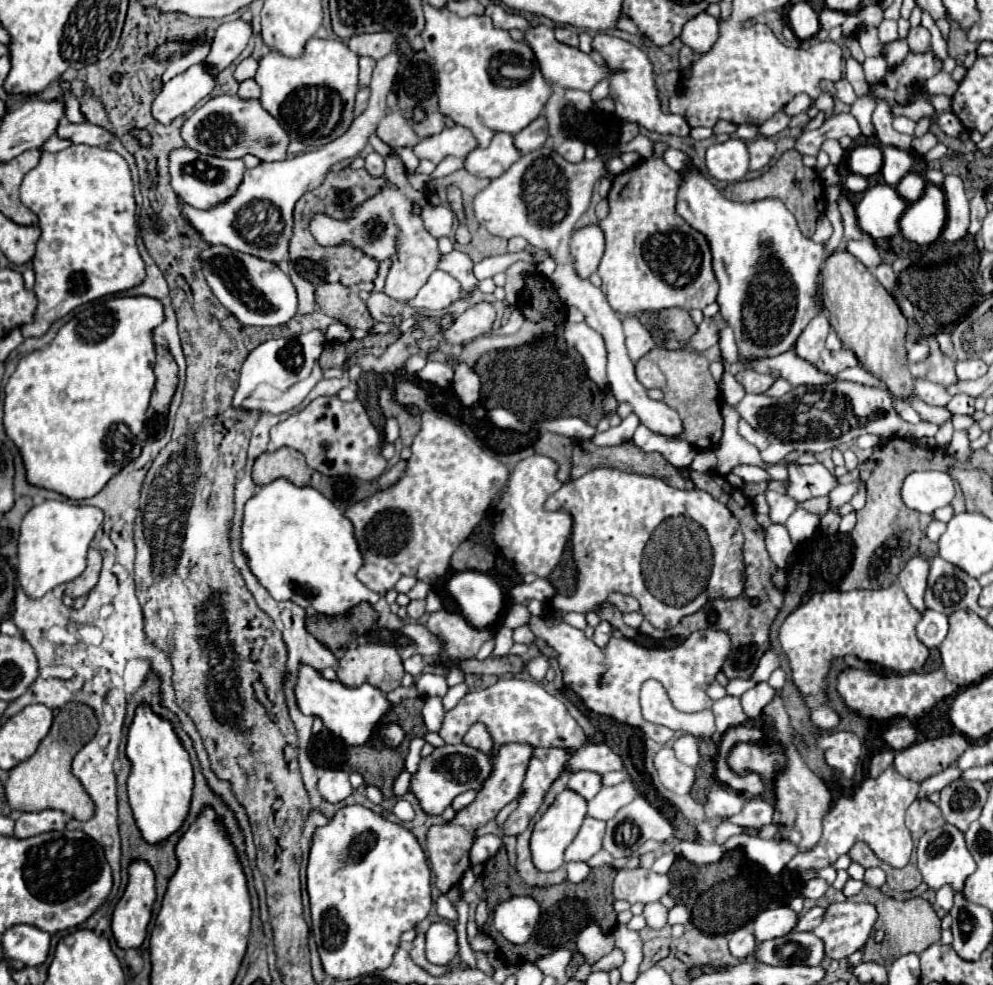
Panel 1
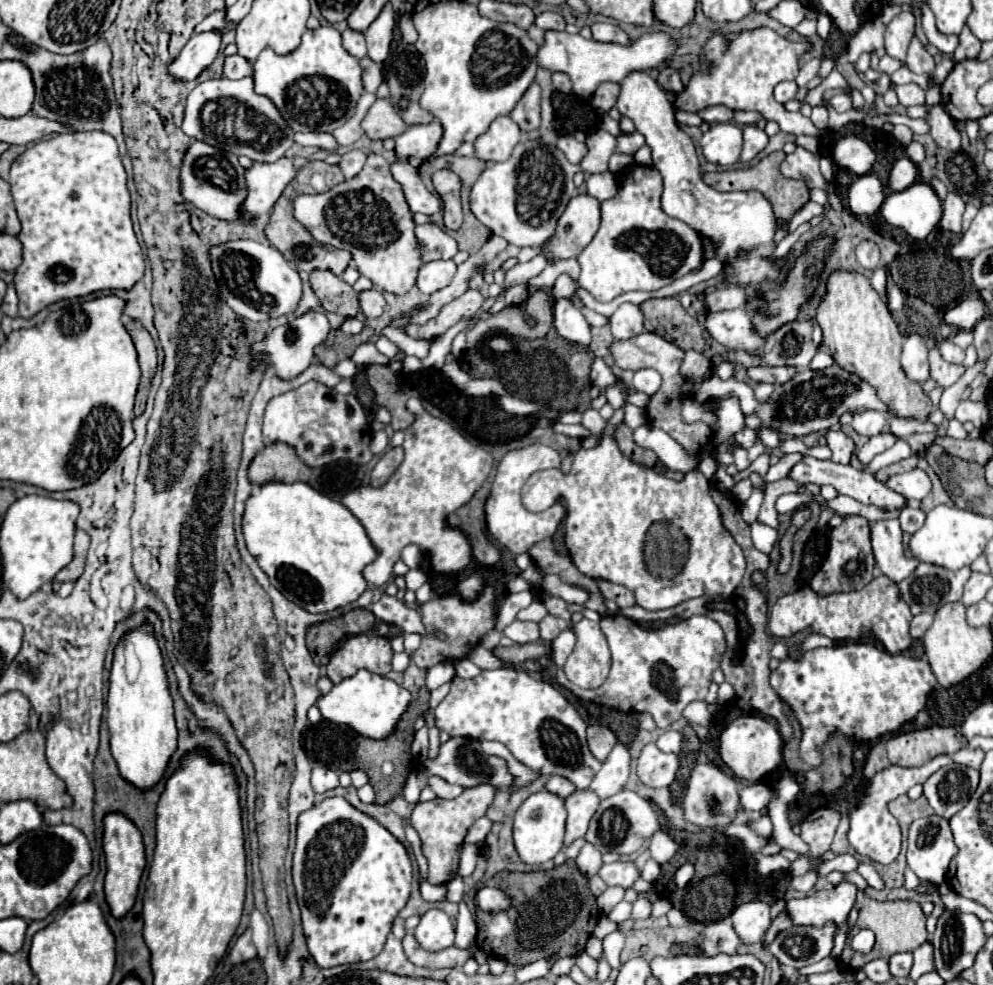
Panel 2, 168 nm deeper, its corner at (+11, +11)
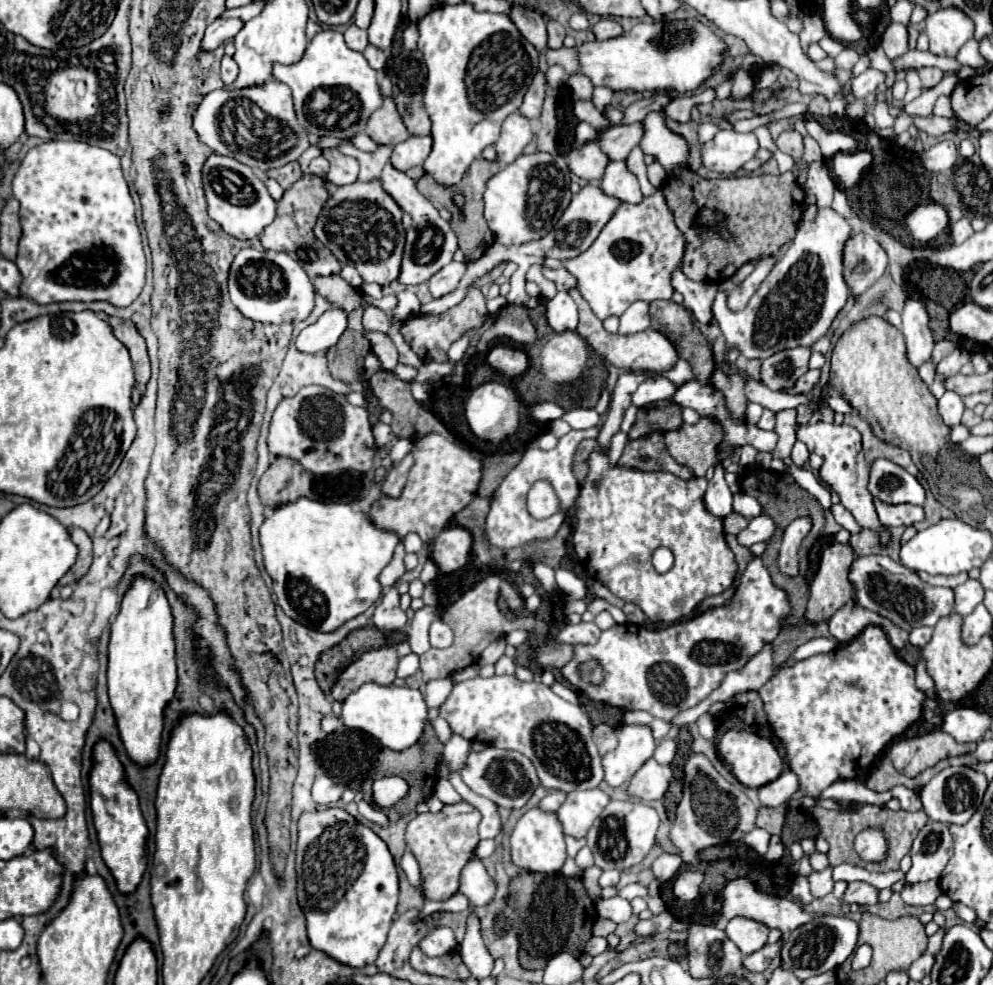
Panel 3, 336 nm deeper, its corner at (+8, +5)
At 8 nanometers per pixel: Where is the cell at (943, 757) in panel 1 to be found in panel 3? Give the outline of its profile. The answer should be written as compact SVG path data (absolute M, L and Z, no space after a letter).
M932 731L922 737L902 739L888 747L886 755L892 759L898 773L916 777L924 769L936 765L940 759L958 757L974 751L974 743L956 743L944 731Z

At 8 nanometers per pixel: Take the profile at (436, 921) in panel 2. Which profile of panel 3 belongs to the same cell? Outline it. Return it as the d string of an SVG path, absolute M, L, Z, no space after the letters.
M436 927L420 941L420 949L428 957L446 955L446 953L454 951L454 947L456 947L456 939L454 939L454 931L450 927Z

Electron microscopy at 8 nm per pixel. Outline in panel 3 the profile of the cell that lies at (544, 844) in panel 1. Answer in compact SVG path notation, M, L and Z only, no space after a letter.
M540 807L528 809L518 819L510 837L510 847L512 847L514 865L532 873L556 873L562 869L566 861L566 843L564 843L564 831L560 827L560 821L556 819L556 813L540 811Z

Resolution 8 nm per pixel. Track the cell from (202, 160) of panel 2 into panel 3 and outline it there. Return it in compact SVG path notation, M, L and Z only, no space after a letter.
M212 153L202 167L202 187L208 203L208 215L236 239L258 237L276 217L276 201L270 197L264 181L254 173L254 169L236 159Z

